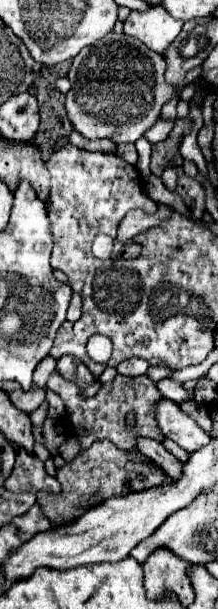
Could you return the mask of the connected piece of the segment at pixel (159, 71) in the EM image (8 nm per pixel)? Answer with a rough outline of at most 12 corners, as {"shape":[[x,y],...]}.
{"shape":[[107,33],[69,69],[87,139],[135,143],[175,97],[165,61]]}

